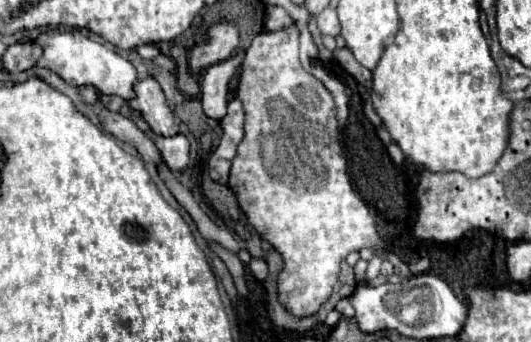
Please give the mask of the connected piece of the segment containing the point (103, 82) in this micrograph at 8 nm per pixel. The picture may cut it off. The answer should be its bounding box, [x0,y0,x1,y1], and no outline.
[35,30,137,100]

